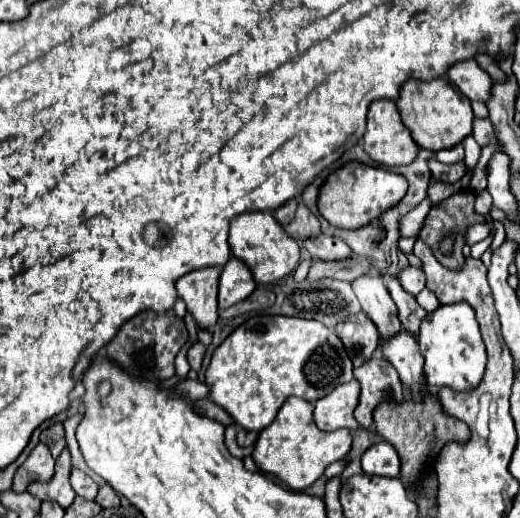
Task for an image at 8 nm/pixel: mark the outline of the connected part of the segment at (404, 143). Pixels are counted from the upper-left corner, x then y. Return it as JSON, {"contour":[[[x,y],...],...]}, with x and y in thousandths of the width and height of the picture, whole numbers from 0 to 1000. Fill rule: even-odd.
{"contour":[[[725,193],[710,205],[706,251],[702,251],[702,263],[698,263],[698,286],[713,301],[717,313],[737,317],[744,324],[787,320],[806,297],[806,282],[794,274],[787,247],[771,236],[767,212],[763,212],[760,197],[752,197],[752,193]]]}

